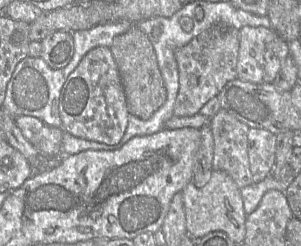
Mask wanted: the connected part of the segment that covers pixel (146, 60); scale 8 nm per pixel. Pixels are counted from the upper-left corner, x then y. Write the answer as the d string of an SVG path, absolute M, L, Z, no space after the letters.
M132 25L127 31L114 37L110 50L119 71L129 113L141 120L149 119L167 98L151 40L140 28Z

